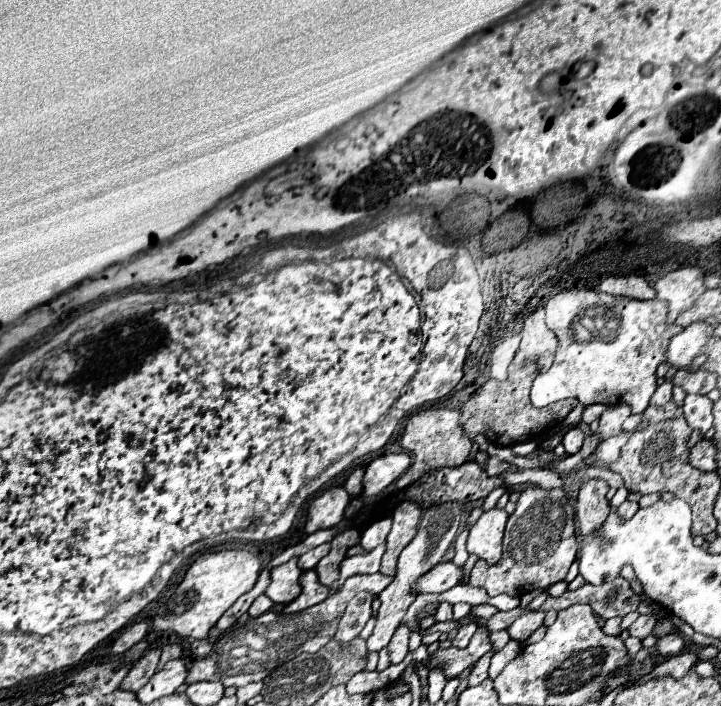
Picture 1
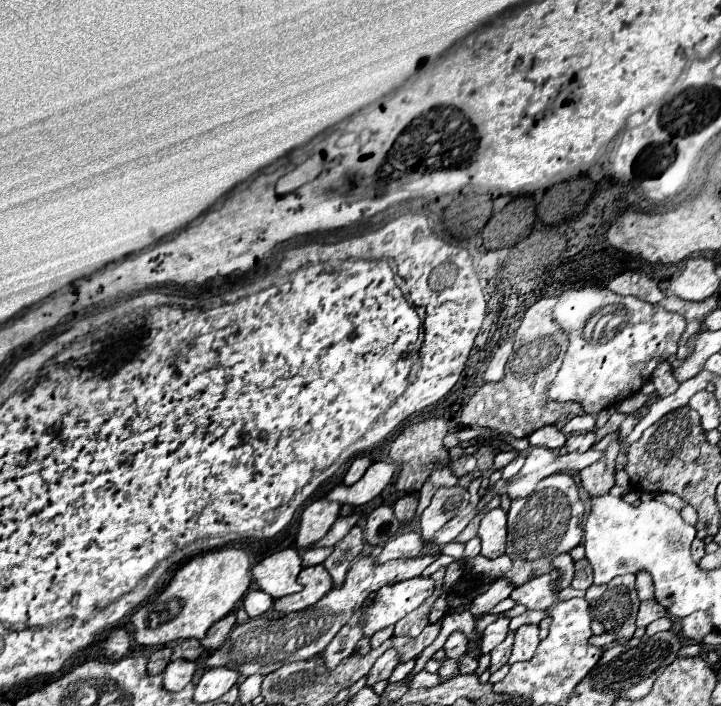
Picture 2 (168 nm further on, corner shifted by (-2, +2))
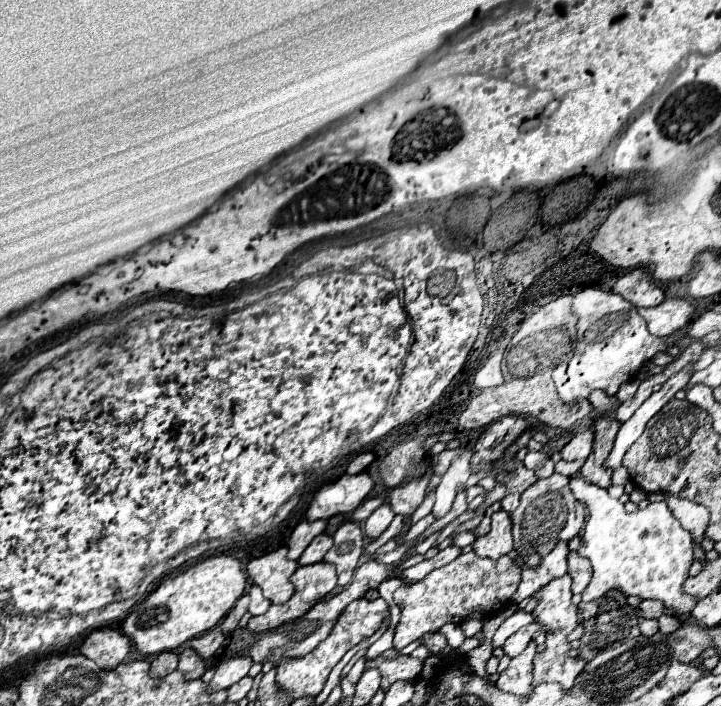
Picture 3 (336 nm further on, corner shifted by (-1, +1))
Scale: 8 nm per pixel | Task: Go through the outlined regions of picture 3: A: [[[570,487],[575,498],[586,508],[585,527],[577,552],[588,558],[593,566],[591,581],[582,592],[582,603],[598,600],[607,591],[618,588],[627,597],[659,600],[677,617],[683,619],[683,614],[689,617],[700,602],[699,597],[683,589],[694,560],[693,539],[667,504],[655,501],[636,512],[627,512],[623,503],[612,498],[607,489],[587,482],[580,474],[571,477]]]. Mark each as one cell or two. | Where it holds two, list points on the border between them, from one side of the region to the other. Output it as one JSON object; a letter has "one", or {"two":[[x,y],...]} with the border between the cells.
{"A":"one"}

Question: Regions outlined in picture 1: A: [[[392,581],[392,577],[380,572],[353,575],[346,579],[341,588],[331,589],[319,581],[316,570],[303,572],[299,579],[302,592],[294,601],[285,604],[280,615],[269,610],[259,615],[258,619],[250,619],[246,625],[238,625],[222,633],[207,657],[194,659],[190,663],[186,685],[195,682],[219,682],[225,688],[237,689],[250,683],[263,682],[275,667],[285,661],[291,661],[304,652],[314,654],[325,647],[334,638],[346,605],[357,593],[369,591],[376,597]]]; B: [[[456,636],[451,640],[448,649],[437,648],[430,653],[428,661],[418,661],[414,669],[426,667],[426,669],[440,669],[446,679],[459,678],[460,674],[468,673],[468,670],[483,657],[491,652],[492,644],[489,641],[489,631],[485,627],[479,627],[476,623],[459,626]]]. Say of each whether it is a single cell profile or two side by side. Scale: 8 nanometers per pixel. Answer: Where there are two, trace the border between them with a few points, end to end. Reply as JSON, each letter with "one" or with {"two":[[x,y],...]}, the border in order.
{"A":{"two":[[332,589],[324,600],[312,606],[303,608],[298,612],[283,612]]},"B":{"two":[[479,627],[465,646],[452,646]]}}

